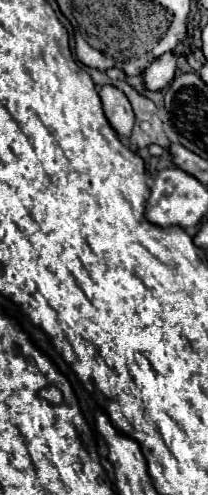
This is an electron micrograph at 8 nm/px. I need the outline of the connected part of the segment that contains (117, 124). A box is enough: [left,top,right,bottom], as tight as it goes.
[99,85,135,137]

